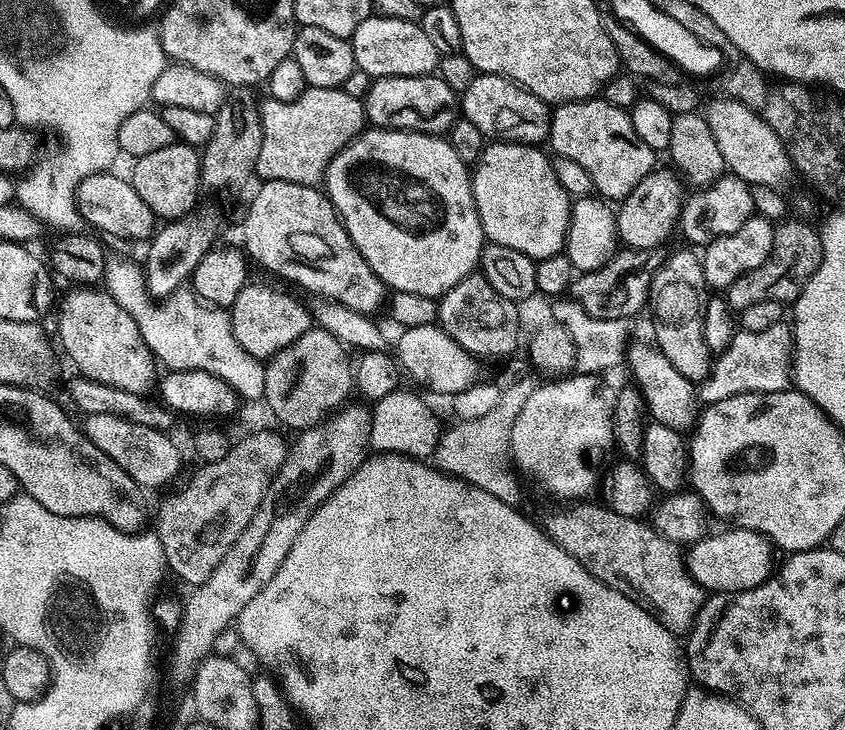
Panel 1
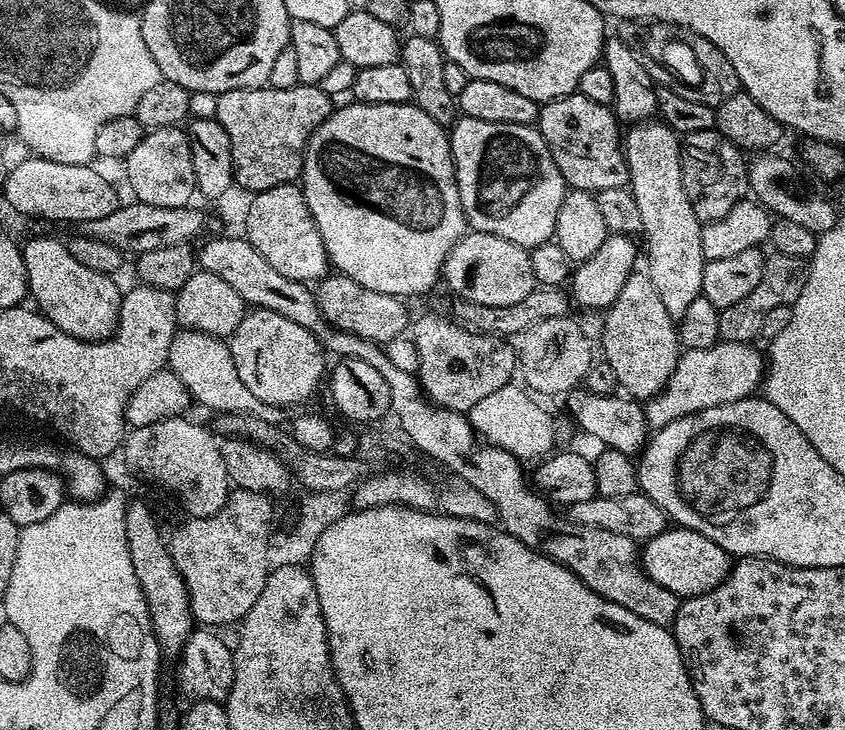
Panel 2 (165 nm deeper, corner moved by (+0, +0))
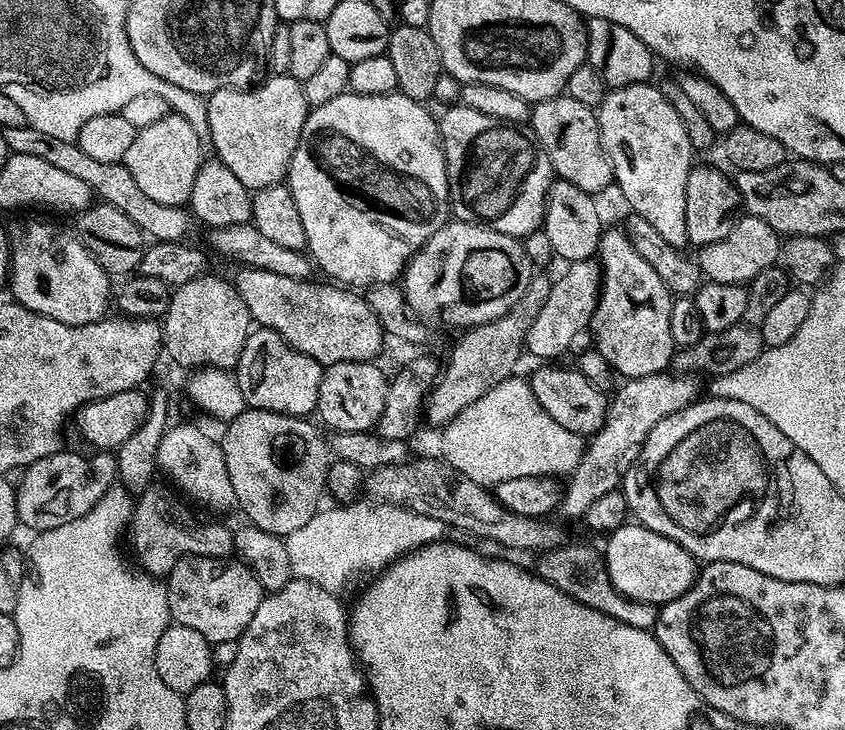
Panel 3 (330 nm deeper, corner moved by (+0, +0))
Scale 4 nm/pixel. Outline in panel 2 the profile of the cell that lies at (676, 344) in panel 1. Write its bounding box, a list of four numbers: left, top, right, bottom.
[623,122,706,318]

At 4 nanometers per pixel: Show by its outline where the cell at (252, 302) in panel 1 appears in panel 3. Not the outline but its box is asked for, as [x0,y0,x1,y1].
[234,327,325,418]

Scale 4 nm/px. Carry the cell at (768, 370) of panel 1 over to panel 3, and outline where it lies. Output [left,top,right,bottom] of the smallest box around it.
[559,370,697,518]

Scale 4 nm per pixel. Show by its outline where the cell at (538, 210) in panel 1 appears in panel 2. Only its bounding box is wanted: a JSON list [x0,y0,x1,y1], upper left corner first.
[450,115,566,250]

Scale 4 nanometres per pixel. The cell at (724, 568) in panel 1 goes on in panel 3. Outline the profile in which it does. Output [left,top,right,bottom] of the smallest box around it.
[602,522,698,606]

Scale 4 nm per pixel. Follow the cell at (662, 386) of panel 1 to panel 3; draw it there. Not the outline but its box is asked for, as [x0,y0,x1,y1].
[590,228,674,377]

